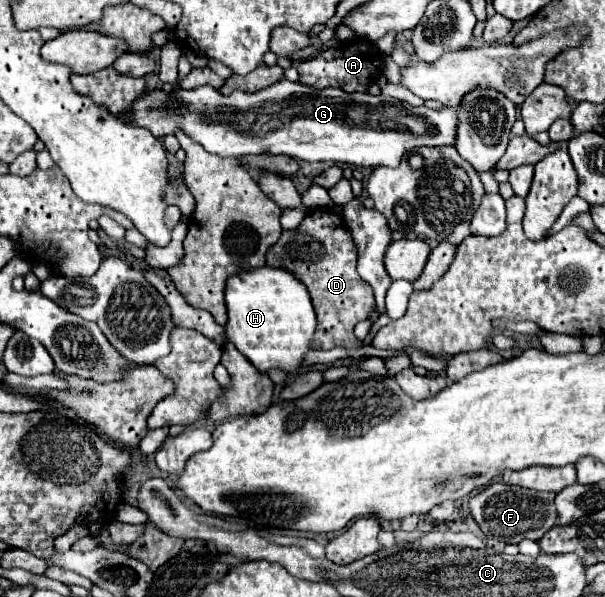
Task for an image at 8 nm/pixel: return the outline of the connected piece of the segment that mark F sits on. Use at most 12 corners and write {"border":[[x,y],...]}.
{"border":[[492,483],[470,499],[498,545],[540,541],[556,523],[554,493]]}

